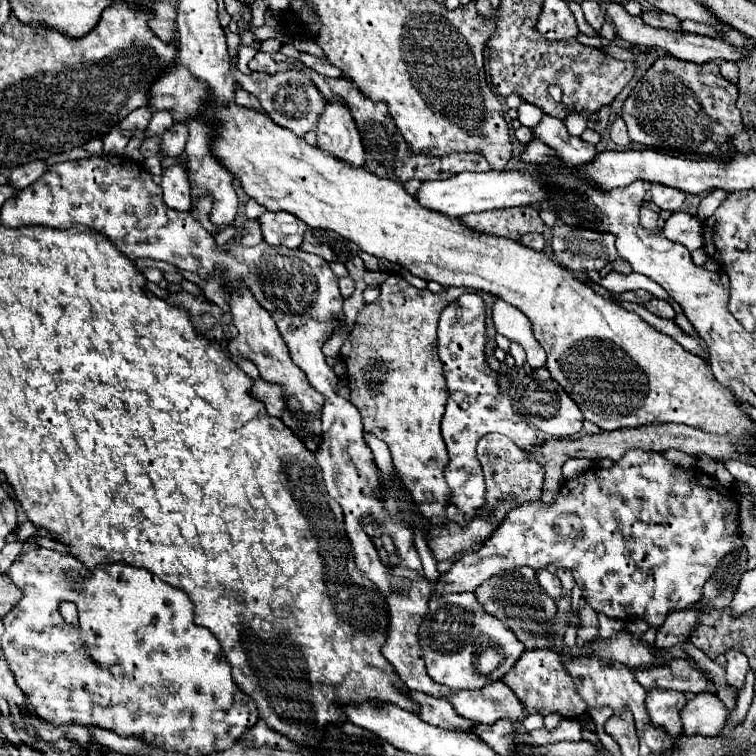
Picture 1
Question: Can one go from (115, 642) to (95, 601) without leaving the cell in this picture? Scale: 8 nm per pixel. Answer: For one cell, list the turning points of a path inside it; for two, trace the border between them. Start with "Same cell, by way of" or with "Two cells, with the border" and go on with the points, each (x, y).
Same cell, by way of (106, 623)

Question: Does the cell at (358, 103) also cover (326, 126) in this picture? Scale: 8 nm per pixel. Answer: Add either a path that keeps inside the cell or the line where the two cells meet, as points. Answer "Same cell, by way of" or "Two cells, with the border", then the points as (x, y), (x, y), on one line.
Two cells, with the border (326, 101), (339, 96), (349, 106), (366, 149), (364, 166)

